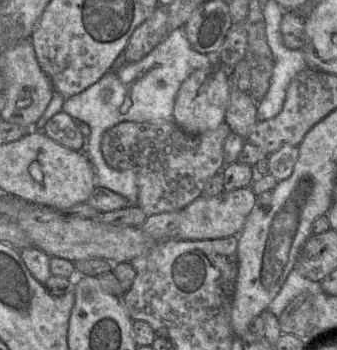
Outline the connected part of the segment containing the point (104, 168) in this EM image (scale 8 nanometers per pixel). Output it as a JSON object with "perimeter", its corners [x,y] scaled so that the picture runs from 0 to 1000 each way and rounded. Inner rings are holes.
{"perimeter":[[[546,77],[493,103],[439,157],[401,180],[374,180],[347,203],[320,203],[291,234],[246,263],[190,289],[184,314],[220,343],[234,340],[267,363],[249,434],[285,491],[288,531],[371,563],[386,589],[407,586],[409,526],[389,486],[347,486],[312,460],[300,409],[309,380],[362,349],[493,346],[513,337],[522,271],[546,229],[579,200],[620,189],[635,160],[576,143]]]}

